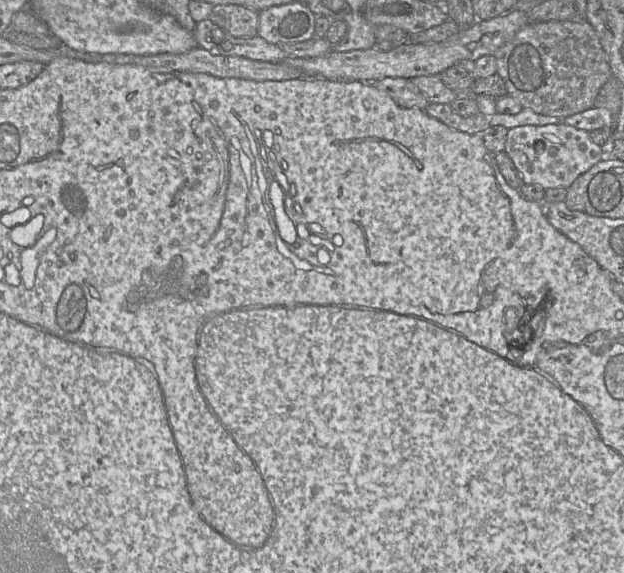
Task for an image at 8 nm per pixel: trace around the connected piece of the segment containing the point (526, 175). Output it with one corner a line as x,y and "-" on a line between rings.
562,121
558,124
524,125
509,129
504,152
513,161
524,184
538,184
545,190
559,187
568,189
581,174
604,158
604,149
591,140
589,132

